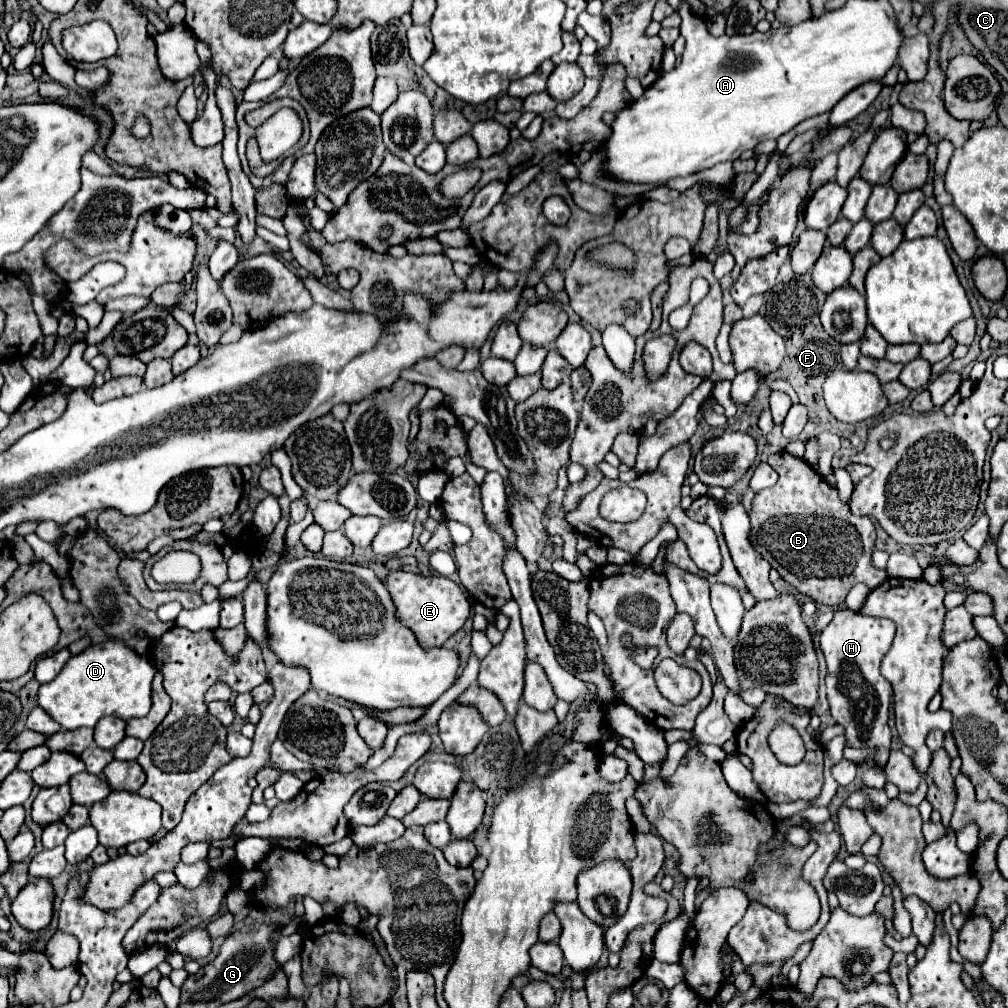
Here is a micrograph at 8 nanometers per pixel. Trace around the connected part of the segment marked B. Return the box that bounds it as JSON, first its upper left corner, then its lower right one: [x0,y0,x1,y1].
[749,452,885,608]

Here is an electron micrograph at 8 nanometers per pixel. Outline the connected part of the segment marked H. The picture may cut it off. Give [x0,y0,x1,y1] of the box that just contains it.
[819,610,895,764]

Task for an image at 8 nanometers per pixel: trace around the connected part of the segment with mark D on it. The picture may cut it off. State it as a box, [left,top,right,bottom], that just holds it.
[39,640,155,730]

